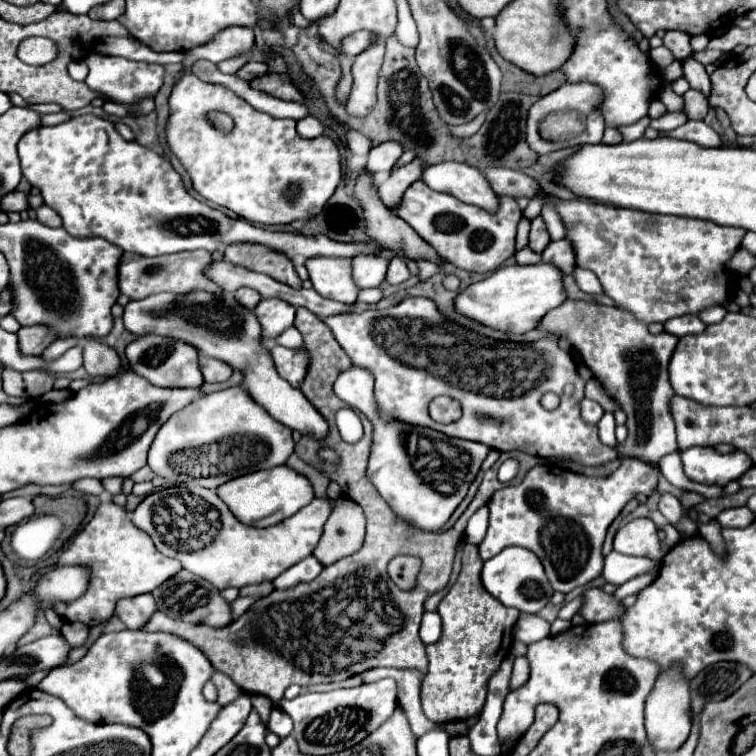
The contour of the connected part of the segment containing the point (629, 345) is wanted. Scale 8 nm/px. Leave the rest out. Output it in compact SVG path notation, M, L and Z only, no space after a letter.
M566 299L562 305L548 311L538 329L564 337L570 347L582 355L586 367L602 383L606 393L626 413L628 439L622 443L620 455L656 463L662 455L678 451L670 411L670 399L676 393L668 379L668 363L678 343L676 335L652 335L646 325L640 325L640 321L618 307L574 299Z

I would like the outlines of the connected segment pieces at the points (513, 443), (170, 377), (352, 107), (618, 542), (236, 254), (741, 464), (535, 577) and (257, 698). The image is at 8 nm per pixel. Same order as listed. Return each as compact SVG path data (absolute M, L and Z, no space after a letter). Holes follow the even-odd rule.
M408 297L402 303L382 311L372 309L362 313L328 317L324 319L324 323L332 329L336 341L348 353L352 363L372 371L376 379L374 397L378 403L378 411L384 419L430 427L448 437L480 441L498 451L524 451L542 459L562 457L582 465L600 465L618 457L614 449L606 449L606 445L600 445L600 439L596 437L596 425L588 425L582 421L580 401L584 399L584 381L576 371L576 363L566 351L558 347L556 339L542 339L530 343L528 347L486 339L456 325L452 327L452 323L440 317L436 305L432 305L432 301L428 301L426 297ZM548 391L560 397L560 405L554 411L546 411L540 405L540 397ZM438 395L448 395L460 401L462 417L456 423L440 425L430 419L428 403Z
M144 335L136 337L132 343L126 347L126 359L128 365L134 373L142 375L148 379L152 385L160 387L198 387L204 383L200 365L198 365L200 351L184 341L176 341L172 337L162 337L162 335Z
M376 33L370 47L354 59L354 65L352 65L354 85L350 91L348 105L346 105L350 115L362 117L376 103L376 77L384 59L384 41L386 39Z
M634 519L624 525L614 537L614 551L624 555L644 555L662 557L660 539L656 535L656 525L650 519Z
M228 245L224 249L224 259L250 271L266 273L276 281L290 285L292 289L302 287L292 261L288 261L288 257L284 257L282 253L272 253L272 249L264 249L262 245Z
M712 447L708 449L684 449L680 451L684 473L690 481L702 485L726 487L732 479L742 477L754 463L748 453L740 449L720 455Z
M506 547L492 559L484 561L482 583L490 595L500 599L506 607L516 607L524 613L538 613L552 597L552 587L540 565L540 559L524 547Z
M260 694L250 695L250 701L252 701L252 706L258 712L263 723L267 724L268 718L273 709L272 701L268 697ZM269 703L271 704L271 707Z

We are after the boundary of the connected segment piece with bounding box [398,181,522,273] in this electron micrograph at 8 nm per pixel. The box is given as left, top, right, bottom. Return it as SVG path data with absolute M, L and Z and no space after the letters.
M424 181L412 183L398 207L398 217L402 217L416 233L430 243L442 259L454 263L460 269L488 273L498 269L510 255L514 255L516 243L516 225L522 219L522 211L516 205L516 199L502 197L498 213L490 215L478 207L466 205L448 193L436 193L428 189Z

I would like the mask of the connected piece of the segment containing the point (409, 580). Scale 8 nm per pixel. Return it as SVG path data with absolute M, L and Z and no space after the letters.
M394 557L388 563L388 575L400 589L414 587L418 569L420 569L420 561L416 557Z

